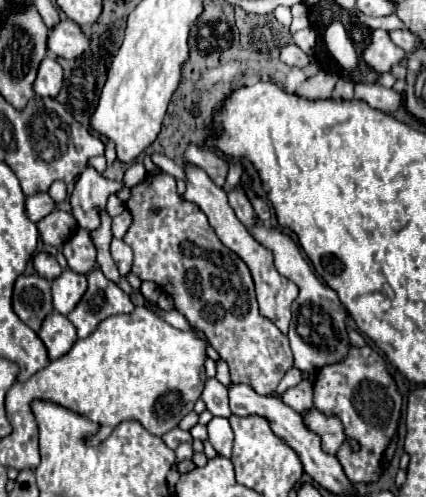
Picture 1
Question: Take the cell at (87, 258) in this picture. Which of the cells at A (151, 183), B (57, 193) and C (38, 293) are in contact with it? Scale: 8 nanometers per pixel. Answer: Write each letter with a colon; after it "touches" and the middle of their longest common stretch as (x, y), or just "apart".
A: apart
B: apart
C: apart

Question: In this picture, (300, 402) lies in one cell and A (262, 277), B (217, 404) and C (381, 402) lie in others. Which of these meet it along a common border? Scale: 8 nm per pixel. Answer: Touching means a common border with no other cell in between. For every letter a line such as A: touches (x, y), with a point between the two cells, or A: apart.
A: apart
B: apart
C: touches (312, 395)

